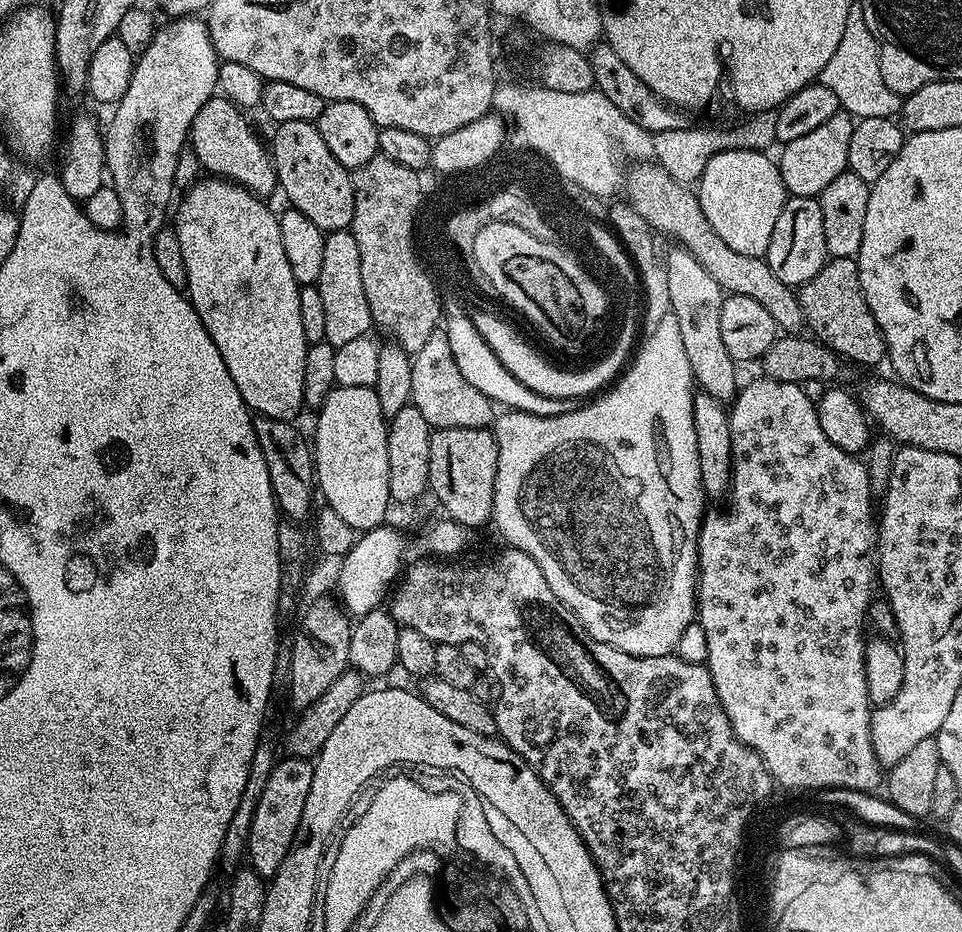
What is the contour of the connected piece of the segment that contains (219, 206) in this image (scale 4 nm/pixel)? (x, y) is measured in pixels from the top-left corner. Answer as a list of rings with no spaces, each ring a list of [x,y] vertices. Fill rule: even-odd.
[[[201,178],[183,193],[184,196],[174,208],[174,227],[178,234],[178,243],[182,245],[182,259],[186,261],[186,274],[188,286],[186,295],[192,301],[198,318],[202,318],[202,326],[214,338],[214,346],[218,346],[218,354],[222,354],[222,362],[226,362],[226,370],[230,370],[230,378],[234,378],[234,386],[242,394],[249,409],[256,416],[269,416],[275,420],[295,421],[296,415],[304,408],[302,398],[302,362],[306,362],[306,350],[308,339],[302,334],[302,314],[298,314],[298,298],[300,297],[301,285],[297,284],[294,274],[290,270],[290,262],[286,262],[286,250],[282,250],[282,230],[277,213],[267,208],[265,201],[252,192],[234,184],[227,178]]]

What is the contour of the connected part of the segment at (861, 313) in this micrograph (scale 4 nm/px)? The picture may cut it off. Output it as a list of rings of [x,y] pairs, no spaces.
[[[829,259],[810,282],[799,285],[798,295],[807,327],[816,331],[814,336],[819,343],[827,344],[853,365],[876,364],[885,359],[888,347],[878,322],[874,322],[874,314],[870,314],[870,306],[866,306],[855,259]]]

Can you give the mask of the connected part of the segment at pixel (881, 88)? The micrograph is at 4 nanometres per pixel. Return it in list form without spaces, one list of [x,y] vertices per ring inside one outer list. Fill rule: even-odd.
[[[852,3],[850,14],[844,16],[844,33],[838,38],[838,50],[834,50],[830,62],[822,66],[818,82],[837,96],[841,109],[853,118],[893,119],[901,111],[901,96],[890,90],[882,78],[878,42],[866,26],[859,3]]]

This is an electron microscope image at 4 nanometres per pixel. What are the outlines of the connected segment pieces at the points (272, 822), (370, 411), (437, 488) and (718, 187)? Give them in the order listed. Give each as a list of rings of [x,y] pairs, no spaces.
[[[291,754],[277,759],[270,770],[270,778],[266,778],[266,787],[258,798],[258,806],[254,810],[254,822],[248,835],[247,863],[259,876],[271,878],[282,866],[282,858],[290,850],[294,842],[294,834],[298,830],[298,822],[302,822],[302,810],[306,806],[306,794],[310,794],[310,782],[314,767],[311,759]]]
[[[337,386],[316,412],[314,480],[319,495],[324,495],[323,503],[350,522],[357,533],[366,533],[385,523],[384,515],[392,500],[388,421],[382,414],[375,388]]]
[[[491,427],[486,428],[438,428],[435,429],[430,438],[430,478],[428,479],[428,486],[431,495],[436,495],[438,503],[444,507],[443,515],[449,520],[453,520],[456,524],[461,524],[464,528],[475,530],[480,528],[484,523],[489,523],[492,520],[492,507],[494,506],[494,482],[498,474],[498,442],[496,441],[496,433]]]
[[[730,149],[714,154],[698,181],[702,213],[715,233],[739,254],[767,257],[770,234],[786,199],[779,163],[754,149]]]

